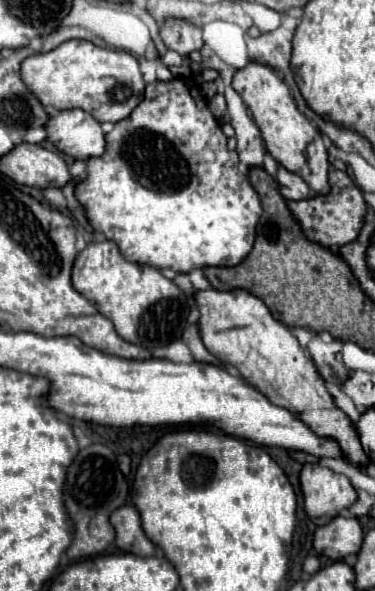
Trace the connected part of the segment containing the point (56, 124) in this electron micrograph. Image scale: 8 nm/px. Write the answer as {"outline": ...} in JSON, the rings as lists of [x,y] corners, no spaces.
{"outline":[[[63,110],[45,126],[49,140],[75,160],[89,160],[105,152],[105,134],[101,124],[85,110]]]}

